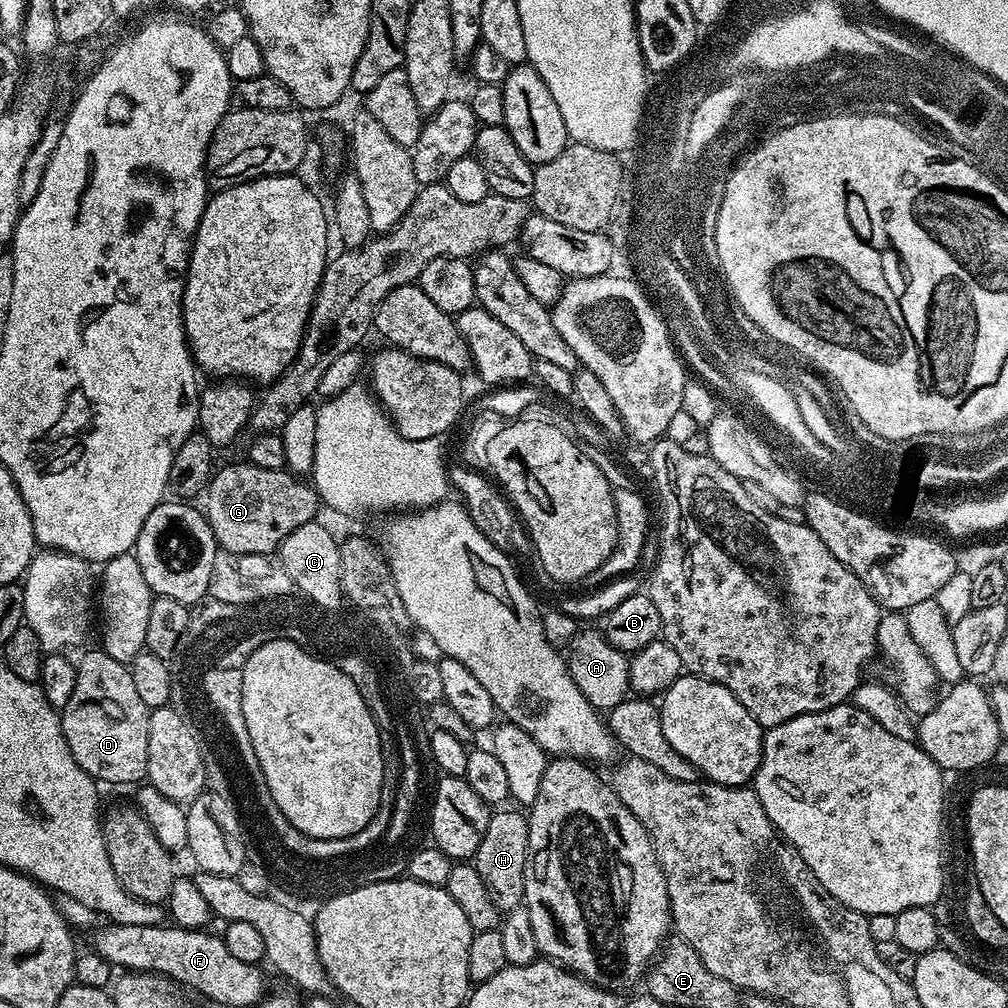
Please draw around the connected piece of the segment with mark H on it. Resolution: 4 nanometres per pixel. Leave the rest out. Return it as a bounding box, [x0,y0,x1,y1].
[474,810,530,914]

